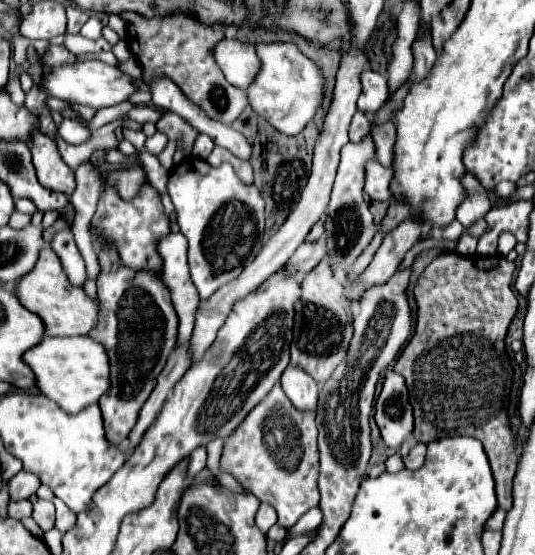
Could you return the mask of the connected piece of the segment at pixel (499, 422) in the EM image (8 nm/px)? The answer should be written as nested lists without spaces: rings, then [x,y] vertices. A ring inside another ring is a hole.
[[[440,253],[424,269],[412,289],[418,305],[416,329],[394,363],[394,369],[404,375],[410,391],[410,403],[414,407],[414,437],[420,443],[454,435],[480,439],[492,467],[498,507],[504,511],[510,511],[512,507],[512,479],[518,465],[514,431],[510,429],[506,415],[512,367],[504,349],[508,325],[518,309],[518,299],[512,289],[514,269],[516,265],[504,257],[460,257],[456,253]]]

